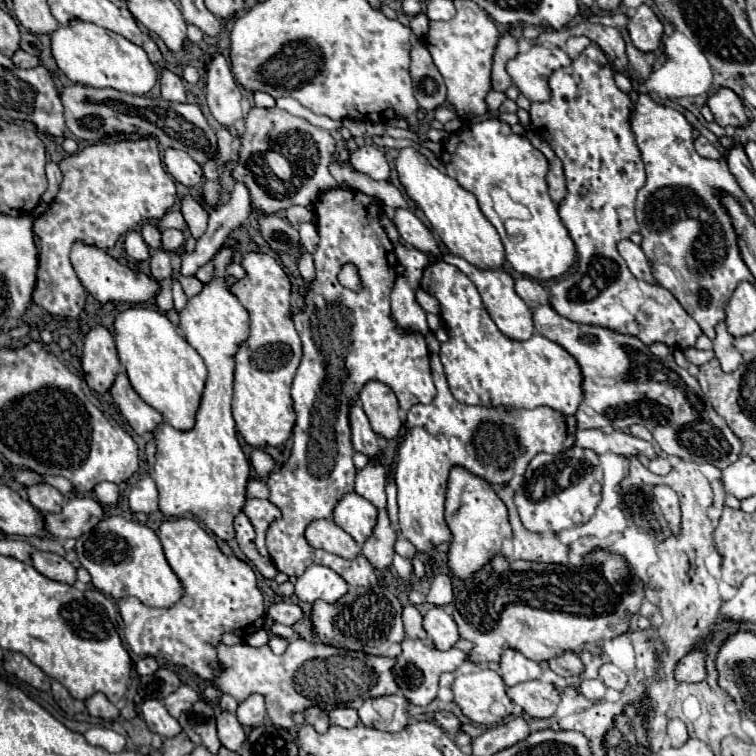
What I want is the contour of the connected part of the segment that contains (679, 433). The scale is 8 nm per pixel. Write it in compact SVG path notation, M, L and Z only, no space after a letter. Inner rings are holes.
M548 304L534 306L532 320L540 336L566 348L582 368L584 398L574 414L578 430L604 426L626 430L632 424L642 424L666 454L692 462L708 462L720 470L738 460L742 442L728 428L726 420L716 414L710 400L702 394L698 380L676 362L656 358L636 336L618 334L602 326L576 324L556 314Z

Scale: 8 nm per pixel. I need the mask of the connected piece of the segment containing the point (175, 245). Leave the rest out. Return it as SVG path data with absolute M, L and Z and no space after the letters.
M164 230L162 232L162 248L168 252L180 250L184 244L184 236L180 230Z

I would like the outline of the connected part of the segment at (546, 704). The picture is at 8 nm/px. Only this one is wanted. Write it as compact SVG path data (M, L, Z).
M542 680L516 684L508 688L508 696L532 718L550 718L560 704L560 690L556 684Z

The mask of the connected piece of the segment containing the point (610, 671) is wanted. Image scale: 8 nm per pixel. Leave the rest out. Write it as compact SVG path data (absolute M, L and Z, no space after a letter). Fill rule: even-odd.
M612 662L602 664L602 668L600 668L600 678L602 678L602 682L604 682L608 688L614 688L614 690L624 690L624 688L628 686L626 674L624 674L618 666L614 666Z

